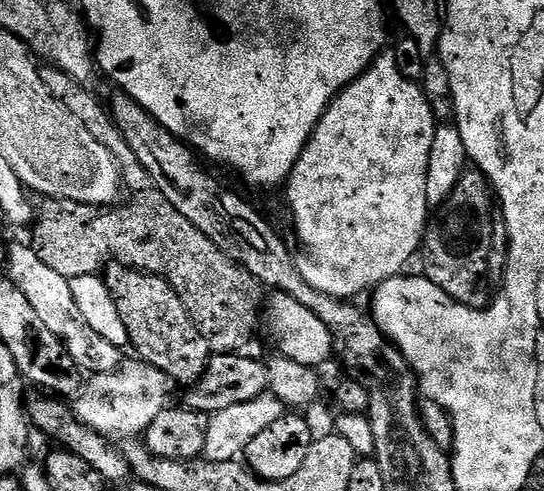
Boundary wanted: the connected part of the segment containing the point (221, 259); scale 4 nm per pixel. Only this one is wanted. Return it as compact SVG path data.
M44 63L39 66L39 70L46 91L50 91L50 95L54 95L54 99L58 99L58 103L62 103L66 111L74 111L74 115L82 119L82 127L86 127L86 131L90 131L90 135L94 135L94 139L98 139L98 143L102 143L102 147L106 147L114 155L114 159L120 165L122 185L126 190L126 197L128 193L128 202L125 205L120 205L121 203L83 205L70 199L45 200L41 209L39 206L30 229L32 232L30 244L38 259L42 259L46 267L58 271L58 275L69 279L91 278L99 274L111 261L166 279L170 287L174 287L178 299L182 299L202 339L210 343L213 354L240 353L243 345L255 335L256 325L258 329L262 321L262 302L266 293L260 282L254 279L254 275L250 275L250 271L246 271L246 267L230 259L230 255L221 251L209 237L202 235L202 231L198 231L198 227L194 227L194 223L190 223L190 219L186 219L186 215L182 215L182 211L178 211L174 203L170 203L170 199L166 199L166 195L158 191L154 179L150 179L146 167L142 167L138 155L134 155L134 151L120 134L120 129L112 120L105 102L103 105L94 94L90 93L89 86L85 82L74 80L57 65Z

